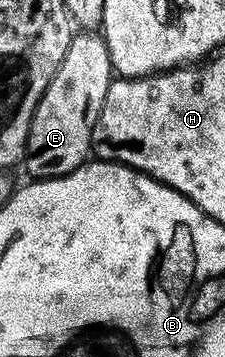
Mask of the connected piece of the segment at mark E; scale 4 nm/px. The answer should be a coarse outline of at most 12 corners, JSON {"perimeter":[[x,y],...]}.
{"perimeter":[[78,32],[28,128],[31,179],[91,157],[112,81],[106,42]]}

